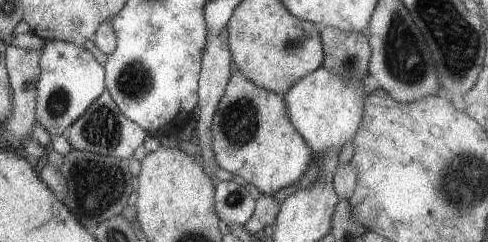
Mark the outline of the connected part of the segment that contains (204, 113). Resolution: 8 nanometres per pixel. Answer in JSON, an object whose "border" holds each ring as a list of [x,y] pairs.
{"border":[[[220,32],[208,33],[205,35],[205,49],[201,58],[201,69],[199,72],[199,83],[197,90],[197,104],[198,104],[198,120],[196,121],[196,131],[194,132],[198,138],[198,146],[201,161],[200,166],[203,171],[211,178],[213,185],[218,182],[214,177],[214,170],[218,168],[218,164],[213,157],[213,150],[211,149],[211,134],[209,132],[209,126],[211,125],[211,116],[214,114],[218,100],[225,92],[225,86],[230,76],[230,51],[220,39]]]}

